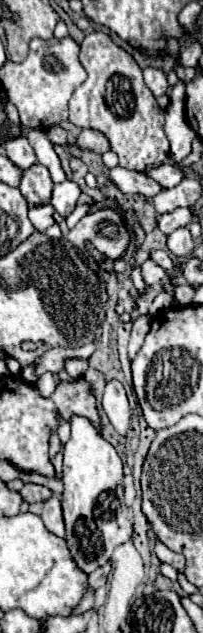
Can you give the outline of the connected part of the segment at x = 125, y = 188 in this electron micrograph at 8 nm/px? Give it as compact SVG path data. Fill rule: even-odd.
M123 167L111 169L111 181L123 191L123 193L141 193L145 197L155 197L157 193L165 191L157 181L147 177L145 173L135 173L135 171L125 171Z

